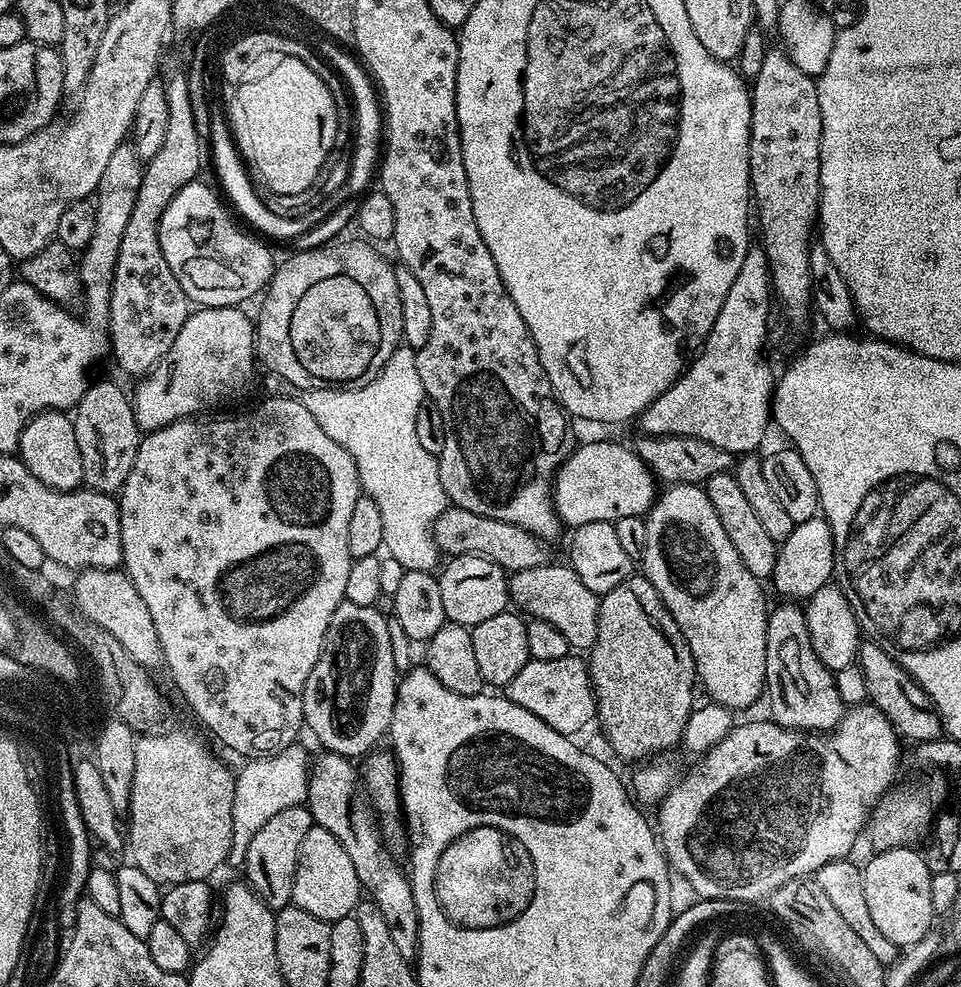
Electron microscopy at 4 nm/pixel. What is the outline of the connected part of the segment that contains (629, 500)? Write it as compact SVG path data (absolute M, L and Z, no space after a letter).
M592 440L581 448L573 447L556 469L552 502L556 513L569 529L586 522L615 521L618 518L647 517L656 503L658 480L646 462L631 447L612 440Z

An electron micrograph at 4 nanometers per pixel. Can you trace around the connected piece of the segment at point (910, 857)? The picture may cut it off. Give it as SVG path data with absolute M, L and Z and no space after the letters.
M915 847L885 848L863 865L866 907L870 918L883 937L894 942L897 949L909 948L918 938L933 931L934 913L930 906L930 882L933 869L916 853Z

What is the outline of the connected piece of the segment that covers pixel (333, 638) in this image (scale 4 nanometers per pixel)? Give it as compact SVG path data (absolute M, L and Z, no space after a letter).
M347 602L340 604L338 610L334 610L322 654L314 670L310 670L310 678L306 678L304 723L307 731L312 731L324 743L323 747L327 751L336 752L339 756L357 758L356 756L363 757L371 753L379 745L376 743L385 739L390 718L394 714L398 671L396 672L396 656L392 653L393 629L390 627L389 617L384 617L380 610L376 606L354 606Z

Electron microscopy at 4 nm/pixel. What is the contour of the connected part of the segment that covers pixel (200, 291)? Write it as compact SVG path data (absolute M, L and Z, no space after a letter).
M200 183L182 186L182 190L170 198L170 206L166 206L160 219L162 254L166 254L174 278L178 278L193 305L205 308L243 305L243 300L259 297L267 289L274 271L272 252L263 244L263 239L247 236L242 229L236 228L221 197L216 197Z

